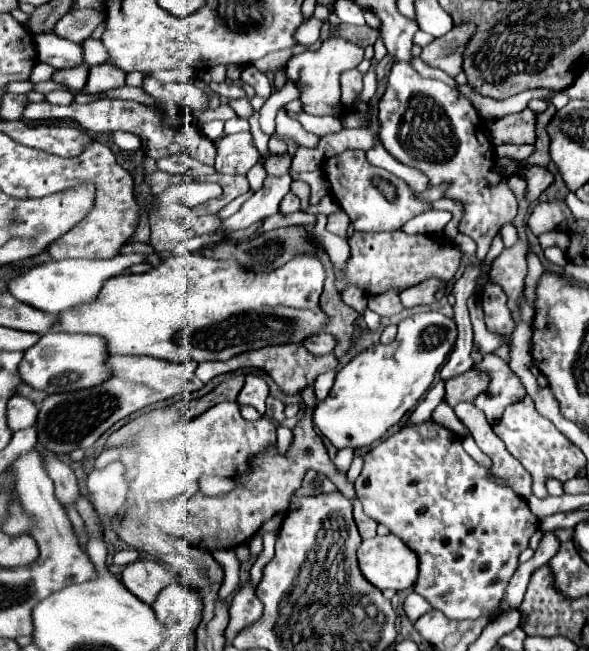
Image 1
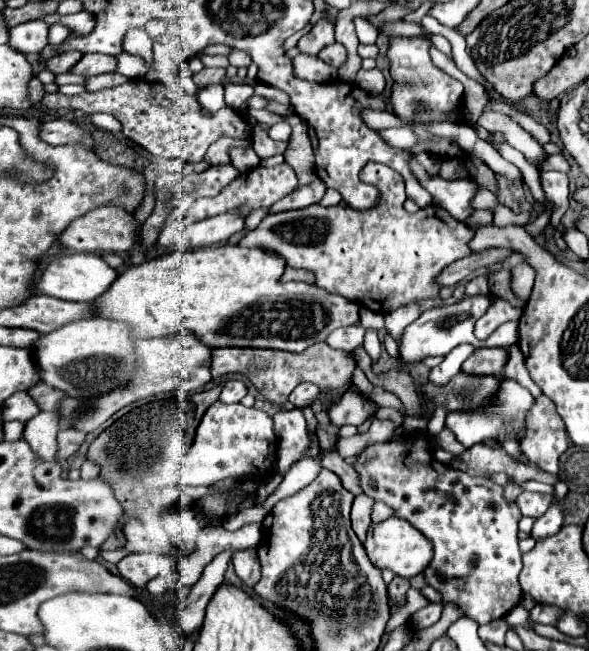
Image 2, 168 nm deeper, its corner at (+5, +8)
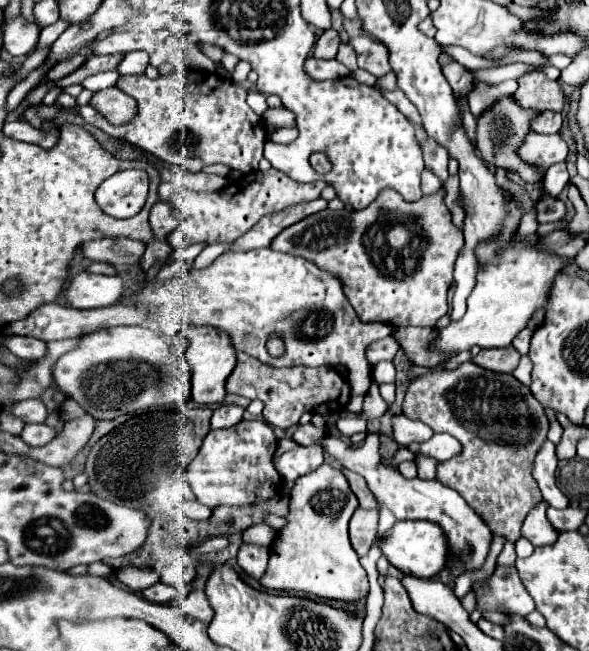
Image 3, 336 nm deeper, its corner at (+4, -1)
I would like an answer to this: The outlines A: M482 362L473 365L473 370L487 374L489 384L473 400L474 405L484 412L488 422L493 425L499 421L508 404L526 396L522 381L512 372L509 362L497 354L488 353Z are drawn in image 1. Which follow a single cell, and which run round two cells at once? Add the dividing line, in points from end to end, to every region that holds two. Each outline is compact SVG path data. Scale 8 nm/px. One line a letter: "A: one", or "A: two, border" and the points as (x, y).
A: one

